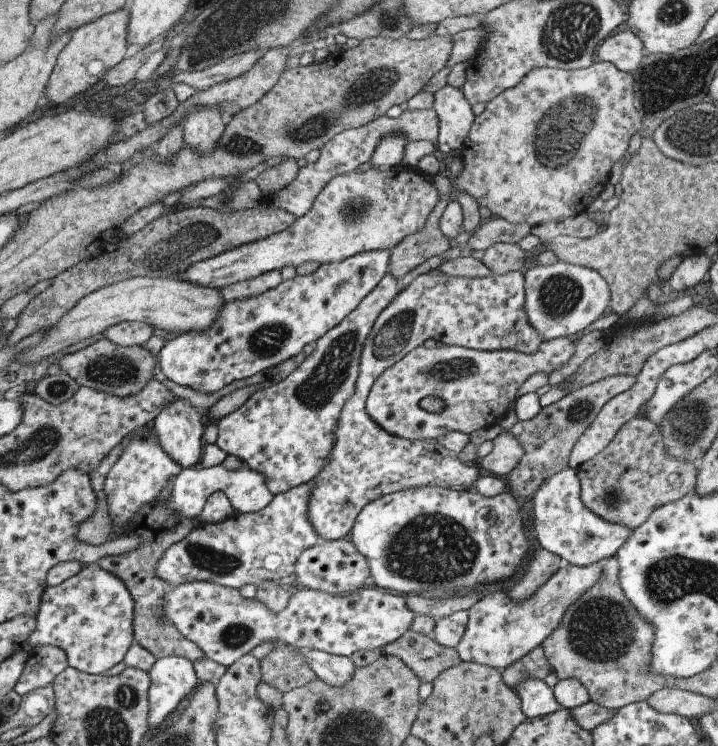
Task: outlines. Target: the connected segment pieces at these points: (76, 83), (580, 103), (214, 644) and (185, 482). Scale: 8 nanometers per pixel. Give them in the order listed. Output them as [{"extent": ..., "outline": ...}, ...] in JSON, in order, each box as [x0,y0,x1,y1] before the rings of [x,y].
[{"extent":[44,6,130,106],"outline":[[[129,6],[102,16],[86,26],[80,26],[71,34],[70,42],[56,58],[55,69],[52,70],[48,86],[44,90],[46,99],[52,104],[50,106],[71,100],[78,94],[89,94],[103,84],[104,74],[112,70],[126,56],[128,22],[130,22]]]},{"extent":[451,61,643,227],"outline":[[[608,61],[593,62],[588,68],[566,70],[554,67],[540,67],[530,70],[516,86],[501,92],[485,105],[484,111],[475,116],[467,140],[461,146],[464,170],[460,176],[451,177],[452,185],[457,192],[470,194],[480,206],[486,206],[493,217],[500,217],[508,222],[520,222],[532,227],[546,225],[548,222],[560,222],[573,219],[586,212],[590,202],[598,200],[599,194],[609,183],[610,170],[628,150],[629,142],[636,133],[643,129],[642,117],[634,106],[634,80],[632,74],[618,70]]]},{"extent":[162,581,417,667],"outline":[[[208,581],[187,582],[170,586],[162,606],[182,636],[195,642],[210,660],[226,667],[266,640],[350,657],[356,651],[383,648],[398,640],[411,630],[417,615],[408,608],[405,595],[396,596],[376,586],[338,596],[300,587],[293,591],[290,604],[274,614],[262,602],[242,598],[239,589]]]},{"extent":[164,464,274,518],"outline":[[[222,464],[208,468],[200,468],[200,466],[185,468],[173,480],[172,492],[170,496],[164,500],[166,508],[178,516],[186,516],[186,518],[194,518],[200,516],[202,508],[204,508],[206,500],[213,492],[224,492],[229,498],[235,513],[252,513],[266,508],[272,502],[274,494],[268,490],[266,486],[266,478],[264,474],[256,472],[248,465],[244,464],[238,469],[229,470]]]}]

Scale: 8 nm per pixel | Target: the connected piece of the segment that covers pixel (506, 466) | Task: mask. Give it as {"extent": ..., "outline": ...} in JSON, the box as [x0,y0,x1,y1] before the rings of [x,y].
{"extent":[479,430,524,478],"outline":[[[501,430],[492,440],[493,448],[490,454],[479,459],[479,468],[486,472],[505,478],[509,472],[524,458],[524,446],[520,440],[512,434],[512,430]]]}

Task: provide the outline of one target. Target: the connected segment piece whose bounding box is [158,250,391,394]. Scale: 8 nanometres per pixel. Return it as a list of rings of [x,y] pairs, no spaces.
[[[390,250],[358,252],[342,262],[322,264],[312,274],[296,274],[294,278],[282,280],[276,288],[266,290],[260,296],[224,302],[224,306],[218,310],[218,318],[214,326],[208,332],[204,334],[188,332],[188,334],[178,334],[167,338],[158,355],[160,370],[168,380],[180,386],[186,386],[186,388],[194,388],[198,392],[206,392],[206,394],[222,390],[224,386],[228,386],[235,380],[243,378],[246,380],[260,372],[268,373],[278,364],[302,352],[310,342],[317,341],[328,330],[338,326],[389,272],[390,257]]]

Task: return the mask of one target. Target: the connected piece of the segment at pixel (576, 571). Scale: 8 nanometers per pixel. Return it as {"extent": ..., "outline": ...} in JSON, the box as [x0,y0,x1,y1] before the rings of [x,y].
{"extent":[456,559,605,672],"outline":[[[605,559],[591,564],[590,566],[574,566],[567,563],[563,563],[561,567],[556,571],[556,574],[546,582],[542,584],[530,598],[522,600],[522,602],[514,602],[505,588],[497,588],[494,591],[488,591],[488,593],[481,597],[472,608],[469,608],[469,620],[468,624],[462,636],[462,640],[456,646],[458,654],[461,660],[466,662],[474,662],[482,664],[482,666],[490,666],[490,668],[496,668],[503,672],[505,668],[508,668],[510,664],[514,664],[516,660],[520,660],[522,656],[526,656],[530,650],[534,650],[536,646],[542,644],[558,626],[560,626],[560,620],[562,616],[566,614],[566,610],[582,596],[584,592],[588,592],[596,580],[600,578],[602,574],[602,568],[604,568]]]}

